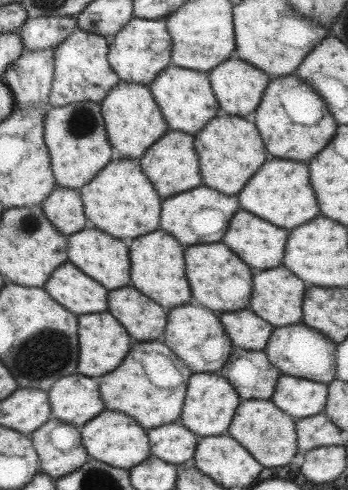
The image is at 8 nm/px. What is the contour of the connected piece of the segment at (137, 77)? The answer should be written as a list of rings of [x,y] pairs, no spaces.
[[[132,17],[107,46],[106,60],[118,80],[148,86],[154,77],[171,62],[171,40],[164,20],[146,20]]]

